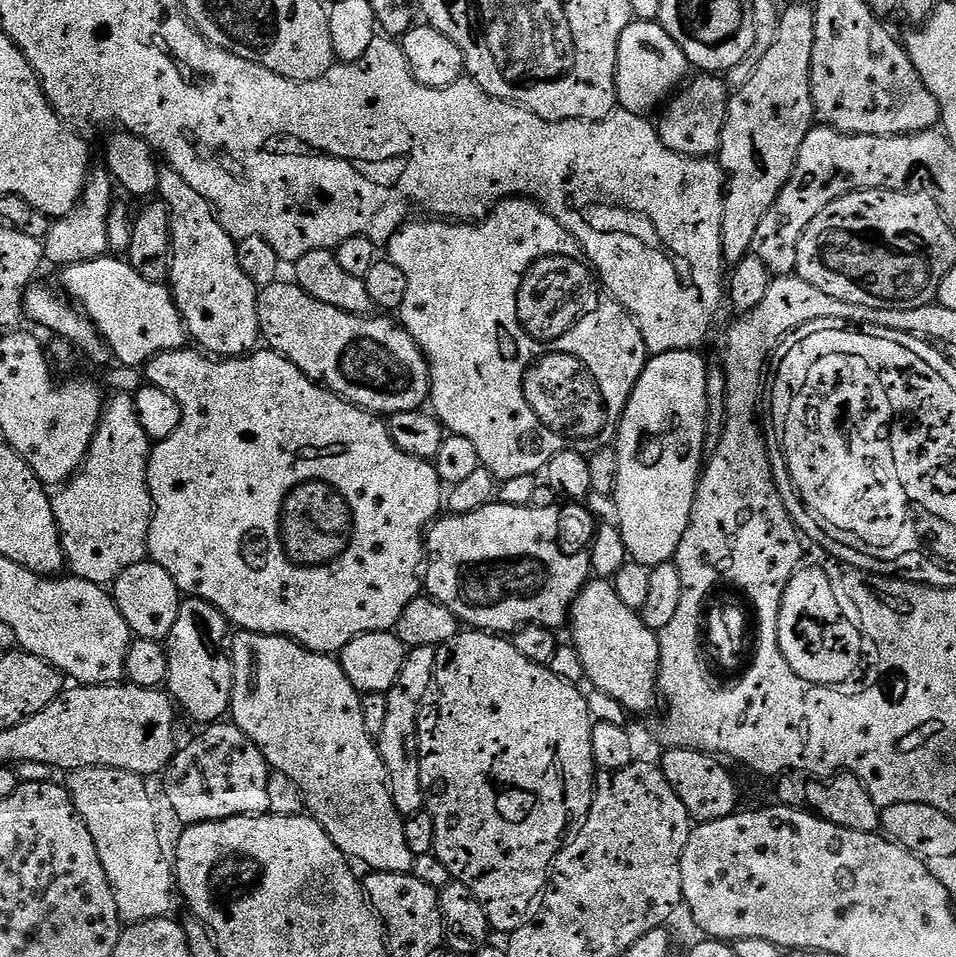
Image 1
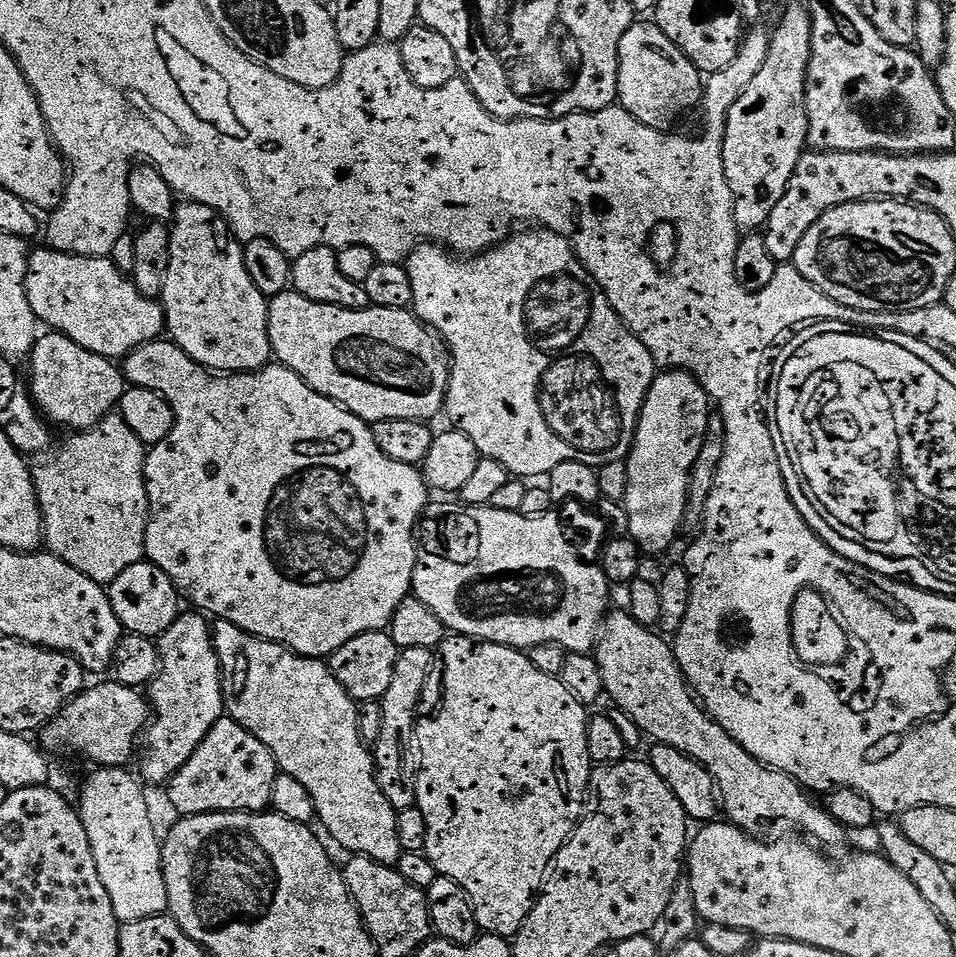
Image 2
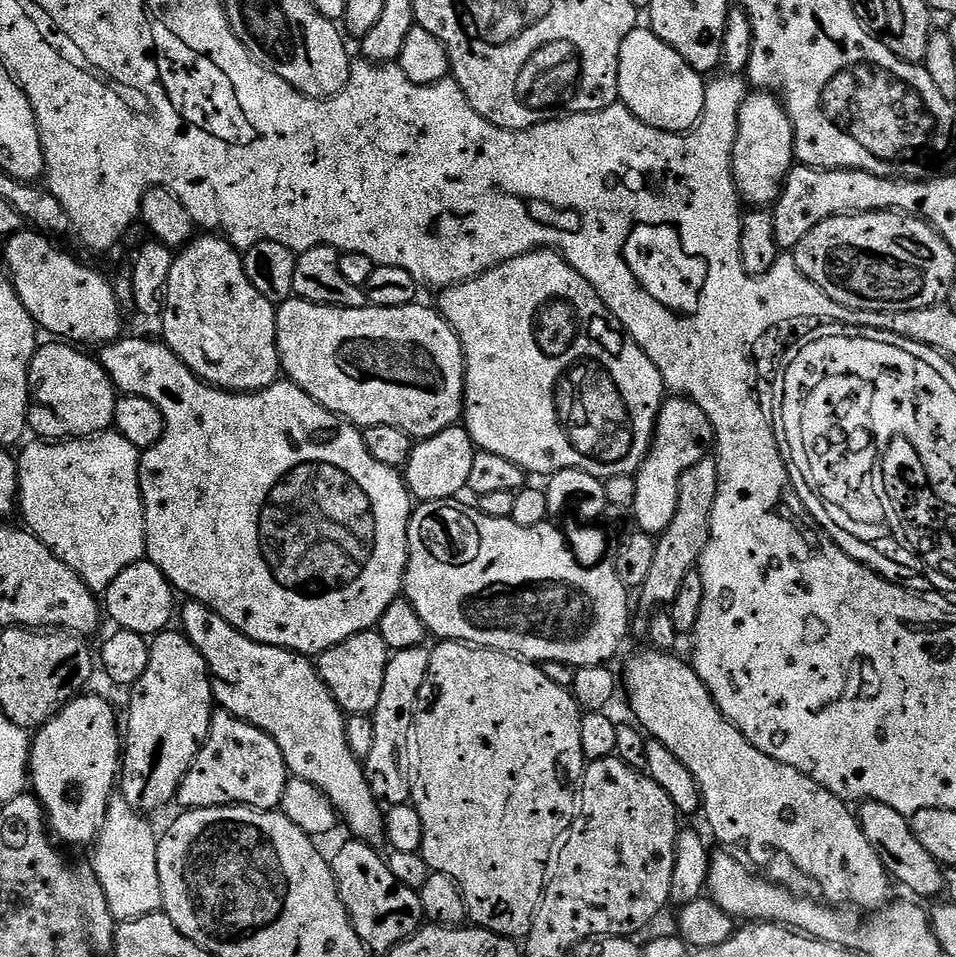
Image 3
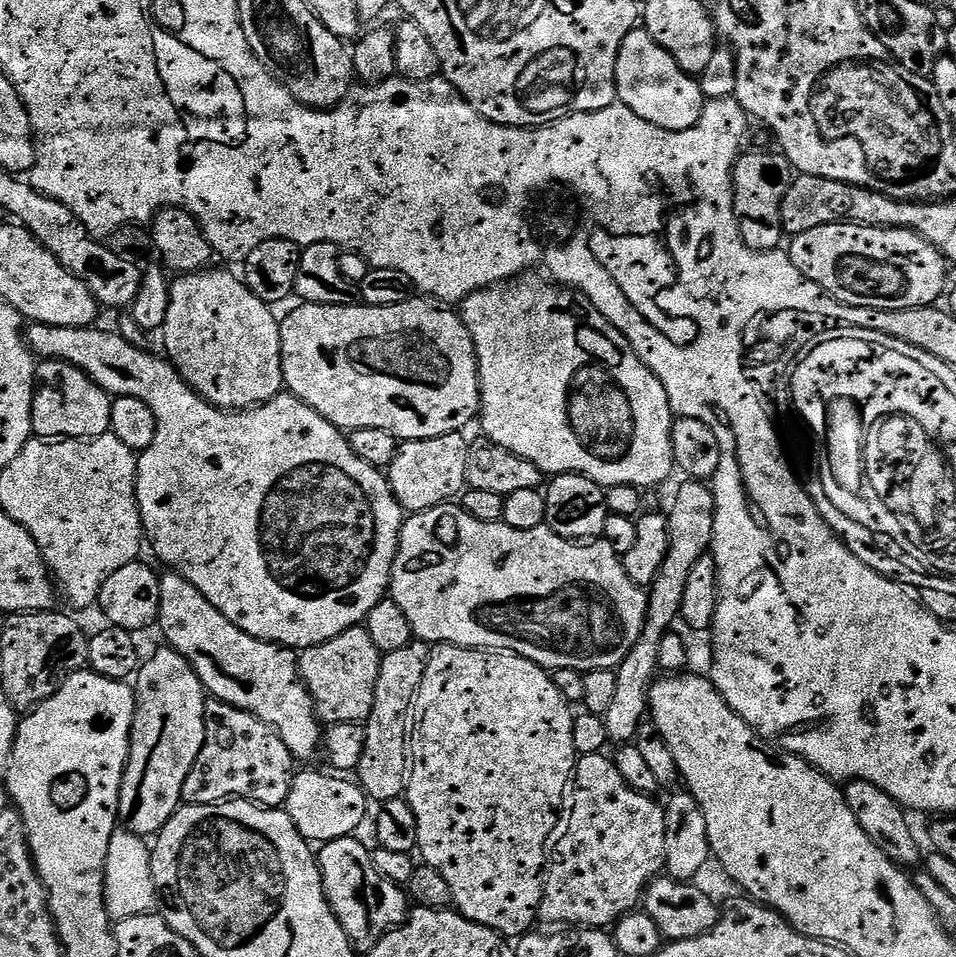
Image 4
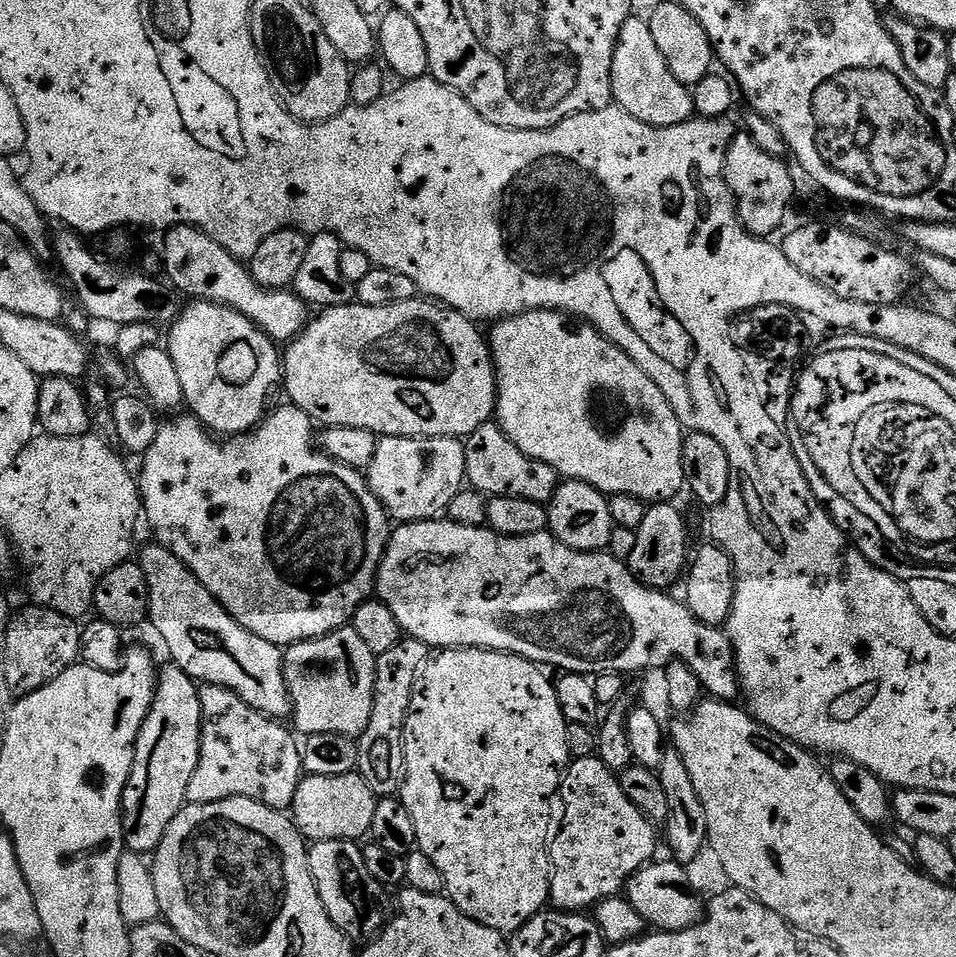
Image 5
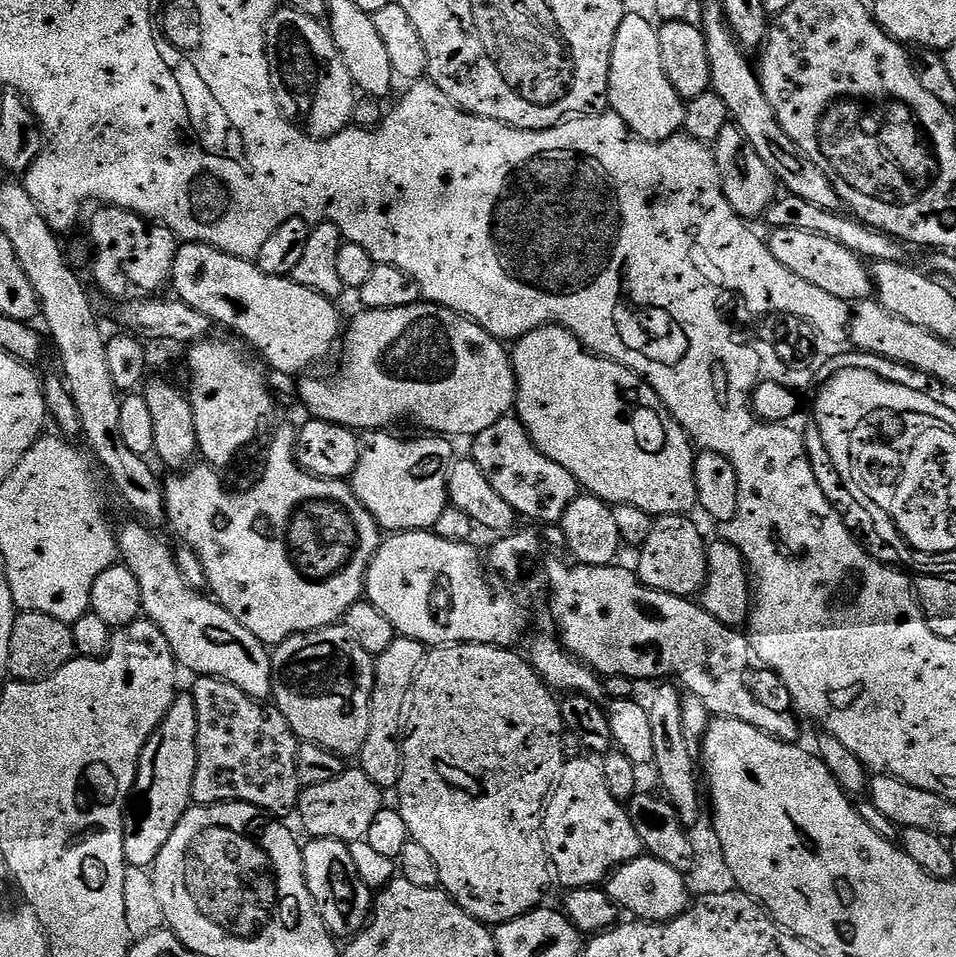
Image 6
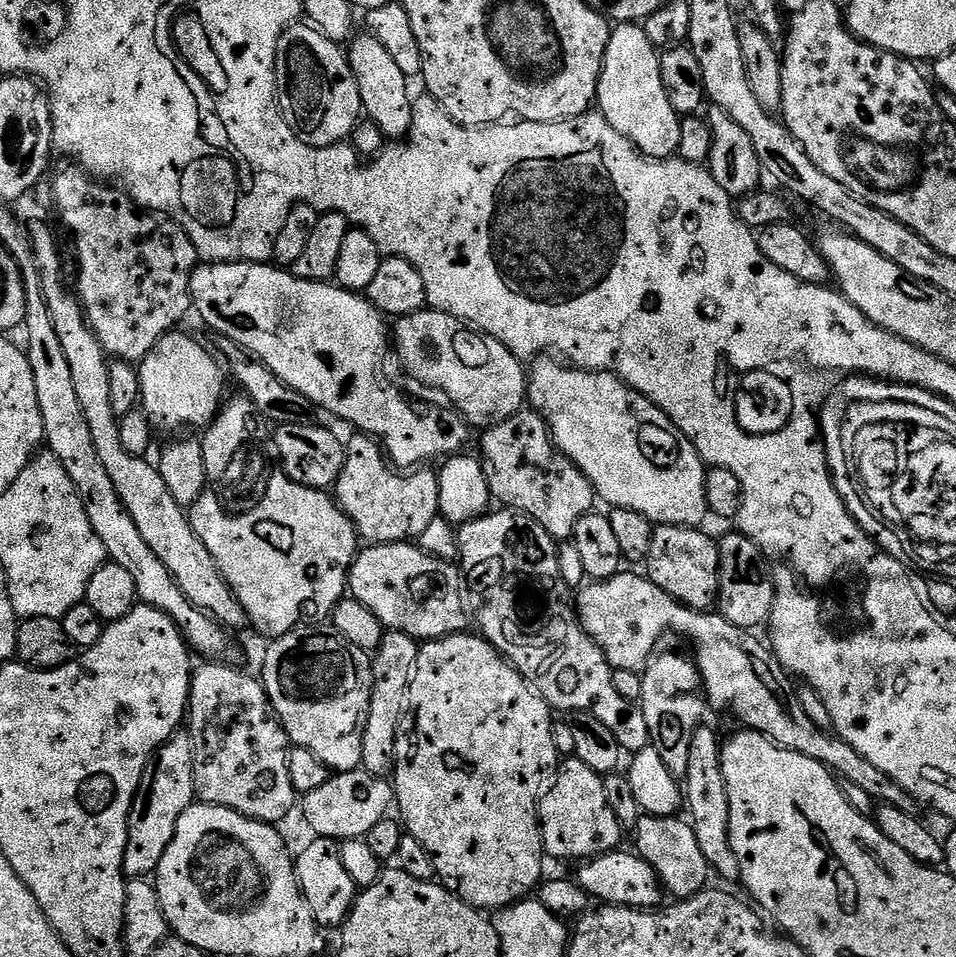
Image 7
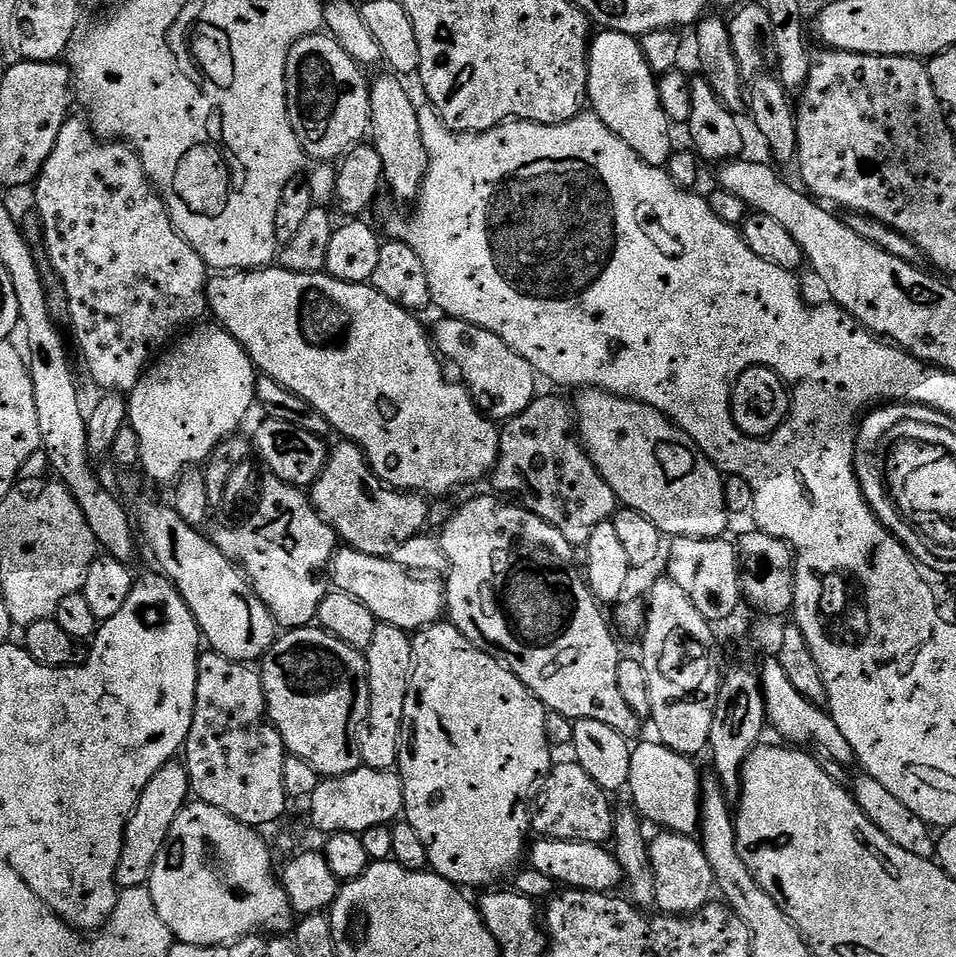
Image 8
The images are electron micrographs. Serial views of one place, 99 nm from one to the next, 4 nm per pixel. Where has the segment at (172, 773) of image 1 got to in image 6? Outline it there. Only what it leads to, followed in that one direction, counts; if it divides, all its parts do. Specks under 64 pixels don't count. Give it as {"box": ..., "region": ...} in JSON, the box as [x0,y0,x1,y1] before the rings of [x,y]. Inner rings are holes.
{"box":[190,676,302,814],"region":[[[196,676],[190,694],[198,714],[198,734],[196,735],[196,769],[192,783],[192,804],[207,806],[225,802],[252,804],[263,808],[269,814],[288,812],[300,803],[302,785],[296,769],[298,741],[286,722],[284,715],[277,710],[275,703],[255,700],[238,686],[216,676]]]}

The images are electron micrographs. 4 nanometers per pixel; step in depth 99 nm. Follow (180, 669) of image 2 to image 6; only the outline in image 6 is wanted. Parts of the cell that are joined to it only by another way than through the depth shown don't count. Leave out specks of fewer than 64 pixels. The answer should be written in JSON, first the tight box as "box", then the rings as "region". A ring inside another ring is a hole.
{"box":[124,694,198,869],"region":[[[191,694],[177,695],[166,718],[149,738],[140,755],[136,781],[128,794],[124,813],[124,863],[130,868],[151,869],[174,826],[192,804],[192,783],[196,769],[198,714]]]}

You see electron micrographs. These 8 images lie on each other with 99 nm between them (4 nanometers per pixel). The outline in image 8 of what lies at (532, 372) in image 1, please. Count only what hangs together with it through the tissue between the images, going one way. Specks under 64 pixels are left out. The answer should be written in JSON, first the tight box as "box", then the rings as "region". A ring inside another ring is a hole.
{"box":[574,388,730,540],"region":[[[585,388],[577,391],[575,396],[574,419],[580,443],[623,507],[638,510],[638,514],[650,518],[650,522],[654,522],[668,538],[685,536],[714,540],[727,533],[724,531],[728,528],[730,513],[724,497],[725,477],[681,428],[650,405],[615,396],[603,388]]]}

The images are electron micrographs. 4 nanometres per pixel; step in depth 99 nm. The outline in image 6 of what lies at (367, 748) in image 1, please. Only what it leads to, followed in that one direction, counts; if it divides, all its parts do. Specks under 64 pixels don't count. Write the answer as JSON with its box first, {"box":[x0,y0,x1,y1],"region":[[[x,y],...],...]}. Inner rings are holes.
{"box":[116,523,272,701],"region":[[[136,523],[140,524],[119,525],[116,533],[118,556],[130,574],[138,578],[138,586],[142,590],[143,615],[153,620],[162,634],[166,634],[176,655],[177,665],[181,669],[189,668],[196,676],[216,676],[219,680],[238,686],[255,700],[267,701],[272,694],[272,657],[269,649],[258,638],[254,638],[254,634],[250,634],[250,630],[238,622],[238,618],[217,604],[211,595],[189,586],[178,570],[175,551],[171,547],[168,549],[158,537],[152,536],[153,529],[147,523]]]}

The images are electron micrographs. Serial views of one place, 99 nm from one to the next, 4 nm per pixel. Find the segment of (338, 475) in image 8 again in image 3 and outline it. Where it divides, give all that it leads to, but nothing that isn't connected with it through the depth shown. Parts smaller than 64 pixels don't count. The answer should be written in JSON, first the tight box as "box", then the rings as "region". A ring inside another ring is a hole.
{"box":[402,426,478,502],"region":[[[453,426],[450,428],[447,428],[446,430],[442,430],[437,434],[437,436],[431,436],[429,440],[421,440],[419,443],[415,445],[412,449],[412,453],[410,454],[410,458],[408,459],[407,464],[404,465],[402,469],[402,475],[404,477],[404,483],[408,486],[408,491],[412,493],[413,497],[417,501],[423,502],[425,500],[450,500],[456,497],[459,497],[459,492],[462,493],[467,489],[468,487],[468,479],[470,478],[470,466],[474,462],[474,454],[478,451],[475,444],[472,443],[472,439],[470,438],[470,434],[468,431],[464,429],[462,426]]]}

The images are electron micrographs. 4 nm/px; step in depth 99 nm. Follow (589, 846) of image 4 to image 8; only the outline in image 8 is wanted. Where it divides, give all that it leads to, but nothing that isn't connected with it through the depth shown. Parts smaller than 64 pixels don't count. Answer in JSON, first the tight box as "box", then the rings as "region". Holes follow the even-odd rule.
{"box":[530,762,614,844],"region":[[[575,762],[557,763],[540,781],[530,804],[530,828],[537,837],[566,842],[604,844],[613,839],[614,809],[609,793],[603,792]]]}

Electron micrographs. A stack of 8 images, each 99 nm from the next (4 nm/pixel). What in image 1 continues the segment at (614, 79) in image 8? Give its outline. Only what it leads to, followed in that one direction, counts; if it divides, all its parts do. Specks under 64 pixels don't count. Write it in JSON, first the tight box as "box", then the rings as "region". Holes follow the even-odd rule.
{"box":[616,19,690,114],"region":[[[633,19],[632,24],[622,30],[616,63],[616,102],[623,111],[648,114],[651,108],[659,109],[685,83],[687,72],[690,72],[690,65],[686,54],[657,21]]]}

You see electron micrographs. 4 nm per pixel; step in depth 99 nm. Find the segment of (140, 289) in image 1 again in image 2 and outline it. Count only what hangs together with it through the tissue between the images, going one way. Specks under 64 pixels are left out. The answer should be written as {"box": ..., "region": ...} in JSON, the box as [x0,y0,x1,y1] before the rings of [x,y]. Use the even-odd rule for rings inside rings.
{"box":[26,246,166,362],"region":[[[47,246],[33,247],[28,253],[26,294],[30,298],[30,310],[34,310],[41,325],[48,324],[44,326],[51,331],[61,332],[86,350],[115,362],[129,356],[138,346],[161,339],[166,332],[164,305],[159,299],[142,294],[142,290],[138,290],[134,281],[120,272],[111,259],[102,256],[71,256]]]}

